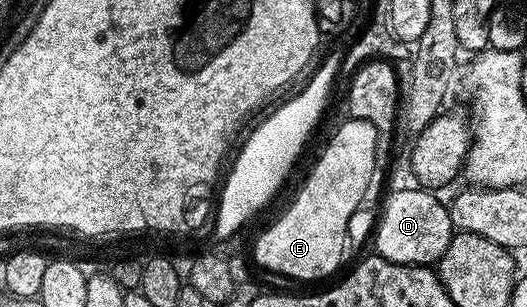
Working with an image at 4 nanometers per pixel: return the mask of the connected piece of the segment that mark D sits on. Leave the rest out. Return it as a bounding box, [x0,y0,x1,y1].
[375,190,455,265]

